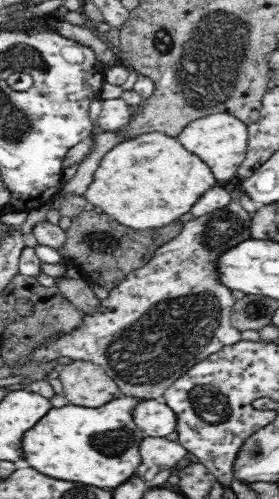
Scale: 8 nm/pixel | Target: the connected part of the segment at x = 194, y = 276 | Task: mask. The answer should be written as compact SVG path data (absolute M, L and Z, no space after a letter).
M234 196L229 201L224 208L182 223L178 236L157 248L145 265L129 272L115 287L110 288L108 296L98 301L94 312L83 313L82 324L54 334L55 337L29 350L27 362L48 364L61 356L73 361L92 362L105 370L118 385L123 397L145 401L160 398L179 376L186 374L198 361L238 342L241 330L231 323L231 308L235 303L232 290L220 284L215 260L226 249L251 238L249 228L252 215Z

